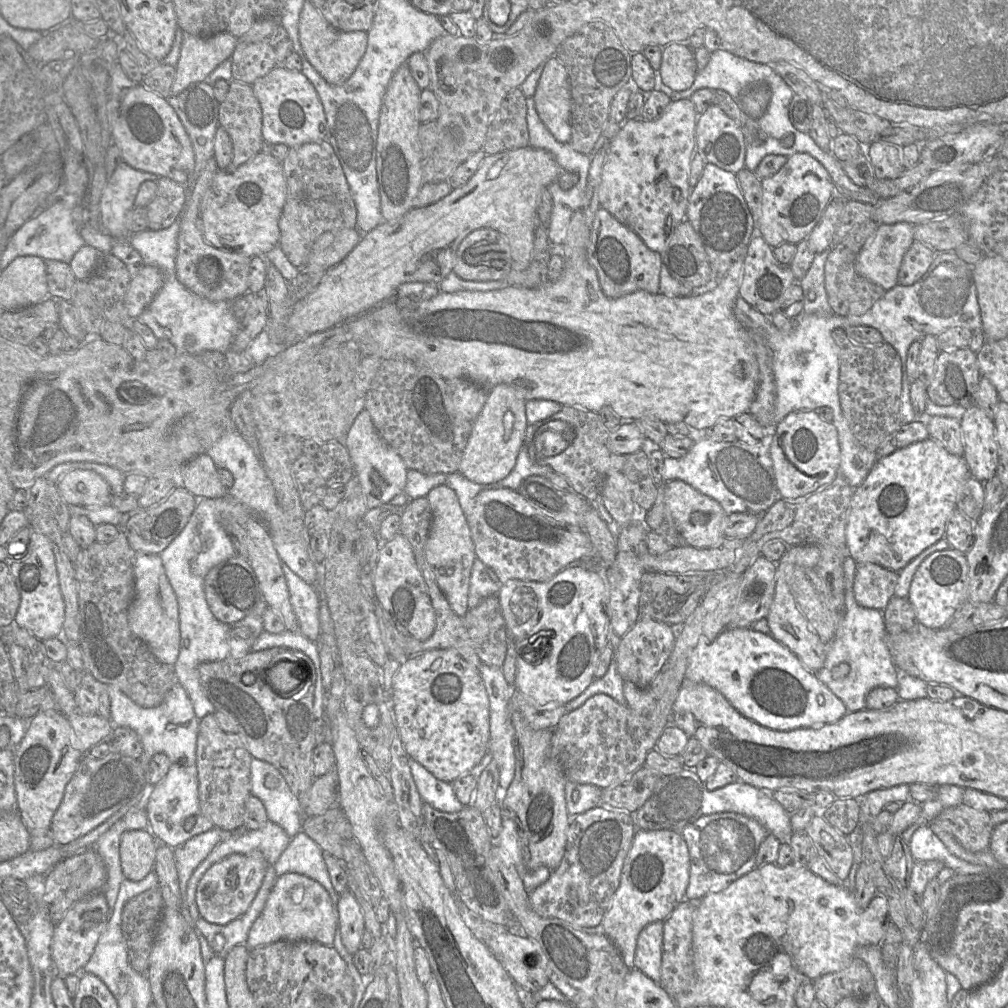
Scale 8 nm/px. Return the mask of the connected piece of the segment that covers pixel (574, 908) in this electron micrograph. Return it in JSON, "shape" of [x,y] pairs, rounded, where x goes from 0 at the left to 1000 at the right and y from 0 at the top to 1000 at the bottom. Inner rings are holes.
{"shape":[[[592,800],[571,810],[564,808],[563,835],[555,859],[548,863],[542,875],[525,886],[530,904],[539,910],[559,913],[571,922],[595,919],[614,880],[619,854],[630,825],[628,809],[622,805],[604,805]]]}

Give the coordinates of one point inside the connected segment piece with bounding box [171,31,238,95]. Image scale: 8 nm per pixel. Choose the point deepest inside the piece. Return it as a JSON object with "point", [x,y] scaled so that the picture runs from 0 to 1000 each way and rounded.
{"point":[197,57]}

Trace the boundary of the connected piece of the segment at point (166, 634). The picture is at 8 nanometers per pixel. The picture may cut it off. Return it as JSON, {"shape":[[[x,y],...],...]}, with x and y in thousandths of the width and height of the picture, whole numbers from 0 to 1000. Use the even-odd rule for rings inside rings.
{"shape":[[[135,549],[133,556],[134,593],[126,607],[131,627],[145,638],[154,652],[172,661],[179,644],[177,599],[157,550]]]}

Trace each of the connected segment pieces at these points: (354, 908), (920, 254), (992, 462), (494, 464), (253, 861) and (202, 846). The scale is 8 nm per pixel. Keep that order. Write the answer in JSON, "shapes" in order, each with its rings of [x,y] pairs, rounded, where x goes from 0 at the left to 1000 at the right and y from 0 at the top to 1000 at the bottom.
{"shapes":[[[[346,883],[336,888],[334,900],[338,932],[344,943],[350,947],[357,941],[358,930],[362,923],[360,908]]],[[[907,239],[895,257],[891,269],[891,282],[902,284],[914,277],[922,267],[928,253],[928,249],[922,244]]],[[[970,403],[958,406],[952,424],[955,431],[955,454],[963,473],[974,479],[983,475],[990,461],[990,440],[985,417]]],[[[494,381],[484,387],[479,406],[468,420],[468,427],[454,468],[468,478],[483,481],[503,473],[510,464],[516,445],[521,440],[524,424],[522,398],[506,382]]],[[[257,844],[230,847],[210,858],[194,881],[198,910],[207,916],[224,918],[241,908],[252,893],[267,857]]],[[[211,820],[205,825],[190,830],[172,843],[181,888],[181,901],[184,901],[185,880],[190,866],[219,833],[229,826]]]]}

